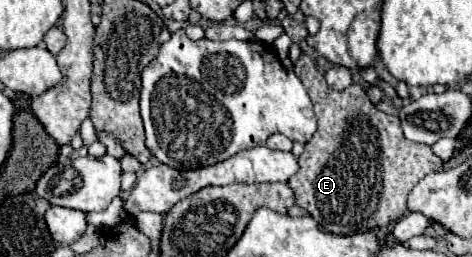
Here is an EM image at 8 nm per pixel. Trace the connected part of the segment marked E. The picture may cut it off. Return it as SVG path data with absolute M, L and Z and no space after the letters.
M300 54L300 58L294 62L294 74L304 84L318 118L318 130L306 142L304 152L298 158L300 170L288 180L288 186L296 194L296 204L308 210L310 216L332 234L368 232L374 228L384 228L394 224L408 210L406 208L408 192L426 174L440 172L444 160L438 158L430 146L408 140L402 134L400 120L396 116L376 110L376 106L368 100L366 92L358 84L352 84L342 92L330 90L326 86L324 76L316 70L314 62L306 54Z

